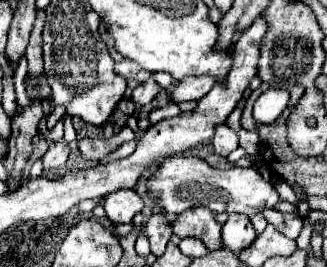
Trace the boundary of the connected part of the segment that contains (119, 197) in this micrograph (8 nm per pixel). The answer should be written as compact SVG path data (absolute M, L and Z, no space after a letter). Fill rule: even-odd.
M118 189L102 199L102 207L110 223L130 223L138 211L144 209L142 197L132 189Z

